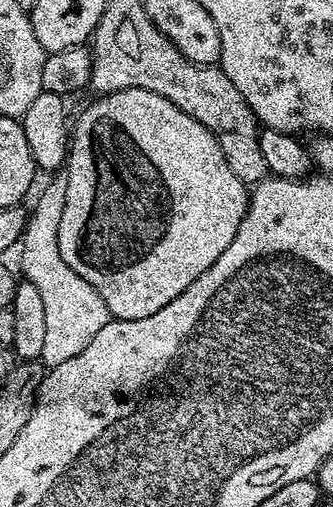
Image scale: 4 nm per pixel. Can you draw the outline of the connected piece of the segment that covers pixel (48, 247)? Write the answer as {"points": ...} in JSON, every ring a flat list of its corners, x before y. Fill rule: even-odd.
{"points":[[58,170,42,188,34,209,29,209,26,217,26,229,22,235,24,254,20,261,21,275,36,286,40,299,44,302,44,350,41,361,47,369,60,366,60,362,68,362,68,358,76,358,100,330,112,319,108,306,104,306,104,298,64,262,64,254,60,254,60,214,64,214,64,198,68,198,68,174]]}

